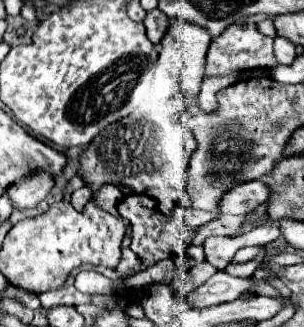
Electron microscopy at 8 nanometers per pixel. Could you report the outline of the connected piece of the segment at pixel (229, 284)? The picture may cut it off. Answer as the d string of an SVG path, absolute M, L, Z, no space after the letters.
M218 271L206 283L202 283L192 293L188 293L186 301L192 309L226 303L226 301L236 299L244 289L254 289L254 283L250 283L250 281L252 279L236 279L224 271Z

